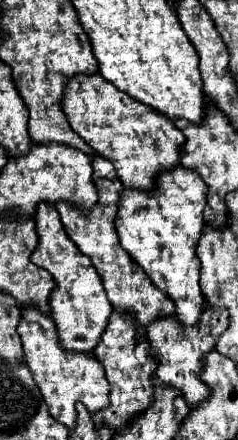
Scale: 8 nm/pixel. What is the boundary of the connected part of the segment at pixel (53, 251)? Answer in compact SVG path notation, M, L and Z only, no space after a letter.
M40 205L40 209L36 209L34 221L38 245L32 251L30 261L46 269L56 281L56 287L50 293L50 317L56 323L60 345L74 351L92 351L100 341L112 313L112 303L106 297L102 277L96 273L92 261L84 253L80 253L72 239L66 235L60 215L52 205Z

